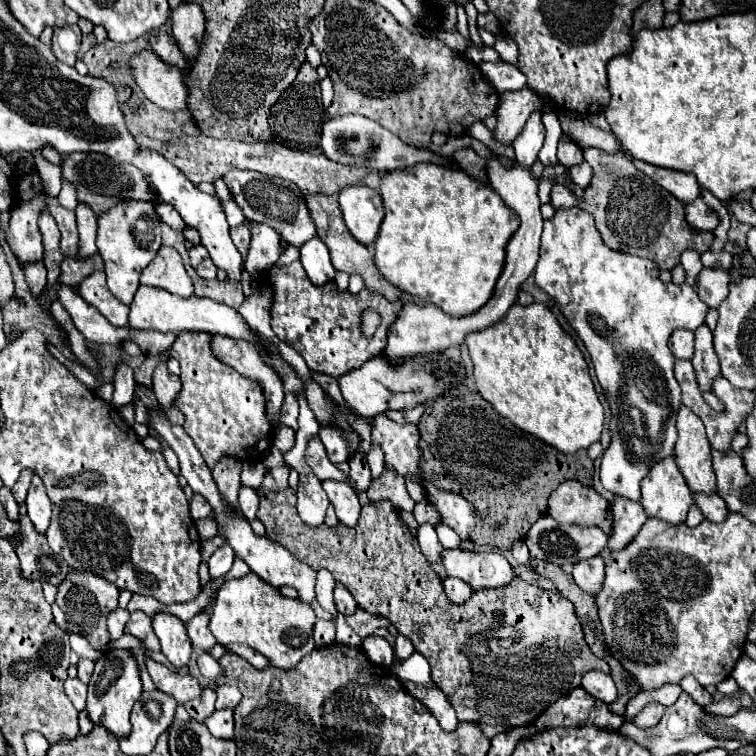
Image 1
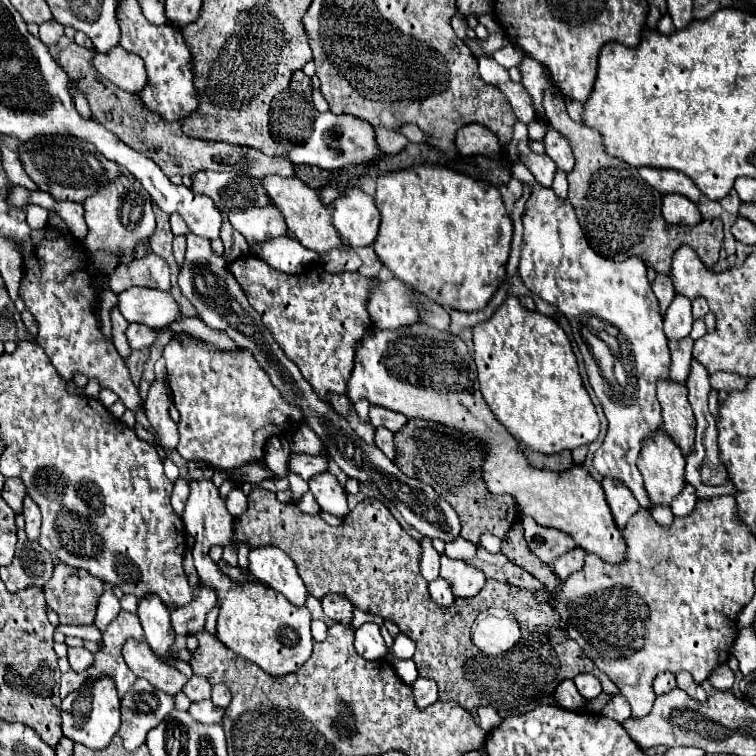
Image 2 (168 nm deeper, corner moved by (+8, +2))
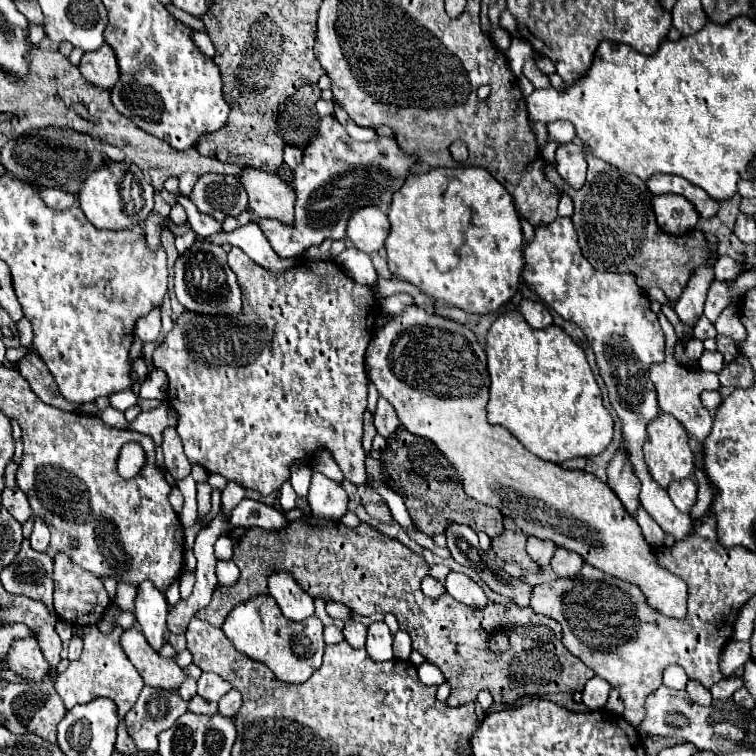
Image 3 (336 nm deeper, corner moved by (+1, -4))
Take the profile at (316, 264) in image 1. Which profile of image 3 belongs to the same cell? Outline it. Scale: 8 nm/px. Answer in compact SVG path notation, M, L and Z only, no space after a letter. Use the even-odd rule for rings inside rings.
M248 222L246 226L240 226L234 232L222 232L218 236L196 235L195 243L200 242L214 242L218 246L228 242L232 246L238 246L258 266L270 268L274 272L280 272L282 268L290 268L290 264L296 264L294 258L278 258L278 254L272 250L268 238L264 236L264 232L258 228L258 222Z

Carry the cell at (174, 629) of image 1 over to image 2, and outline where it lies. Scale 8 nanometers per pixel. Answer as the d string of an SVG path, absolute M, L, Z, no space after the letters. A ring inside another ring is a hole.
M143 598L139 602L139 620L145 632L145 640L151 646L151 650L157 656L167 656L173 642L175 642L175 632L169 622L169 612L159 598Z

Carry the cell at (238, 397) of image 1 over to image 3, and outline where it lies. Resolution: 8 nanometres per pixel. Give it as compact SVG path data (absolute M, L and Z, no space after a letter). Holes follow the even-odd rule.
M232 248L228 252L228 266L238 276L238 284L242 290L242 308L244 308L242 314L240 316L224 316L224 314L202 316L194 312L184 312L180 320L174 320L174 328L166 334L164 342L154 350L154 356L152 356L154 366L160 368L168 376L168 402L178 414L176 432L184 444L190 464L200 464L202 468L210 472L222 474L226 480L234 480L236 484L256 490L266 496L266 494L280 490L280 486L288 480L290 466L294 462L298 460L310 462L316 450L324 448L334 456L346 480L350 480L356 486L366 484L366 466L364 466L366 452L362 448L362 416L366 412L364 354L372 338L374 320L378 314L378 304L376 304L376 296L372 288L350 280L350 276L346 276L334 260L308 260L284 272L272 272L272 270L266 270L254 264L240 248Z

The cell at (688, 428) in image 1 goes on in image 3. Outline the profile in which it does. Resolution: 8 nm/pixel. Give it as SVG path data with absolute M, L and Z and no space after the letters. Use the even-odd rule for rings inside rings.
M661 312L658 314L658 319L666 340L666 357L664 358L664 362L650 366L650 380L652 380L654 386L656 386L658 406L660 406L662 412L672 414L676 420L680 420L682 426L686 428L686 432L688 432L692 438L696 438L698 442L702 442L702 440L706 438L706 434L710 432L710 428L712 428L712 416L710 416L710 412L702 406L700 394L702 394L704 390L718 389L718 386L720 386L718 374L702 370L692 370L692 368L684 368L682 364L678 364L676 358L674 358L674 346L676 346L674 328Z

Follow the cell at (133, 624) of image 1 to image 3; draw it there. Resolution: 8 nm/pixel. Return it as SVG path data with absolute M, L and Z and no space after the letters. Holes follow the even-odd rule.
M94 624L84 628L84 650L80 654L78 660L70 662L68 670L60 672L54 676L54 688L58 692L58 696L62 698L66 710L74 708L76 704L86 704L94 698L110 698L116 704L118 710L118 740L116 740L116 750L122 754L138 754L140 750L136 748L136 744L132 742L132 738L126 732L126 724L124 724L124 716L126 712L136 704L140 692L142 692L142 676L138 674L138 670L134 668L134 664L126 658L126 654L122 652L122 646L118 644L118 636L122 634L122 628L114 628L112 634L102 634Z

